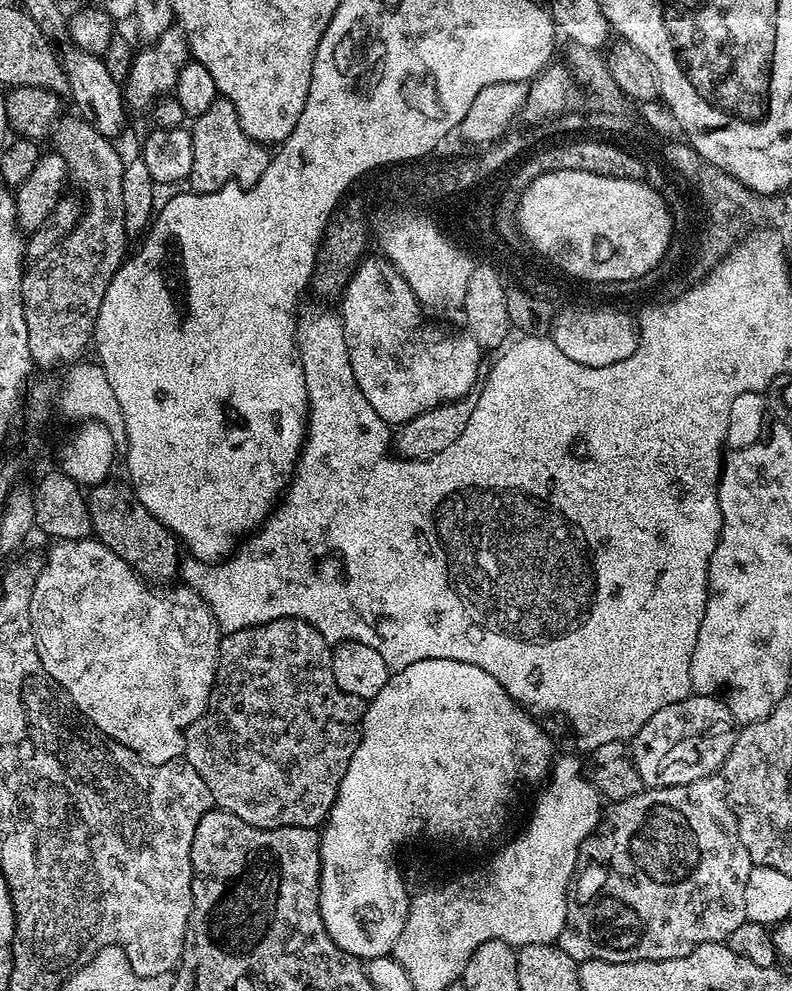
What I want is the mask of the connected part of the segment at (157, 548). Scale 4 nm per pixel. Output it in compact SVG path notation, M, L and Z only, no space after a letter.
M109 478L92 486L87 497L95 539L104 543L152 586L168 584L175 576L177 579L182 564L181 557L176 557L178 541L168 527L154 519L150 510L142 506L131 483L124 481L123 484L120 480Z

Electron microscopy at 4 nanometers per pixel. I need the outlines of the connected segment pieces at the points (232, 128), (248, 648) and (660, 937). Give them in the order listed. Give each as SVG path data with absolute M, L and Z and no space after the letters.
M218 98L206 114L191 121L190 131L194 142L194 166L190 177L191 191L214 193L232 185L251 188L268 172L270 152L246 134L240 118L230 100Z
M271 620L253 628L243 628L237 632L229 632L220 641L220 657L216 660L216 686L212 690L212 699L208 709L184 731L184 755L198 774L202 774L202 782L210 786L210 794L217 809L242 818L242 822L250 822L250 826L259 828L315 828L319 829L327 820L330 810L336 801L342 778L350 766L350 758L354 758L354 750L360 744L360 733L364 726L365 701L354 694L346 694L338 686L332 669L333 645L314 626L304 620Z
M723 775L698 778L698 782L690 782L682 786L644 788L617 800L620 801L609 812L607 809L603 813L595 832L584 841L583 863L579 865L568 894L566 926L560 935L558 947L566 954L570 954L570 958L574 958L577 962L601 960L611 964L621 964L639 960L673 960L690 954L703 944L718 944L727 941L728 936L734 934L734 930L738 930L738 926L746 922L746 882L750 879L754 865L746 846L742 846L738 822L732 809L732 802L728 799L728 787Z

